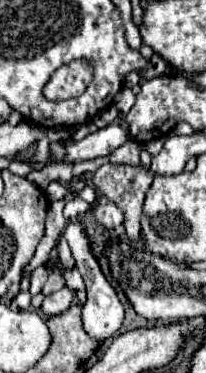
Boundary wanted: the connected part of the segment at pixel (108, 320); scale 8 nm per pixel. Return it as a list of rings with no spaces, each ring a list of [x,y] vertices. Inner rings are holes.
[[[70,222],[64,230],[64,238],[72,250],[72,256],[76,260],[76,268],[80,270],[82,278],[84,278],[84,284],[86,284],[86,294],[88,294],[88,300],[84,302],[84,310],[82,310],[82,322],[84,322],[84,330],[96,338],[96,340],[108,340],[110,336],[114,336],[114,332],[122,326],[122,320],[124,320],[124,306],[120,304],[114,288],[110,286],[110,282],[104,278],[96,258],[90,254],[90,244],[88,244],[88,238],[84,234],[84,224],[82,222]]]

